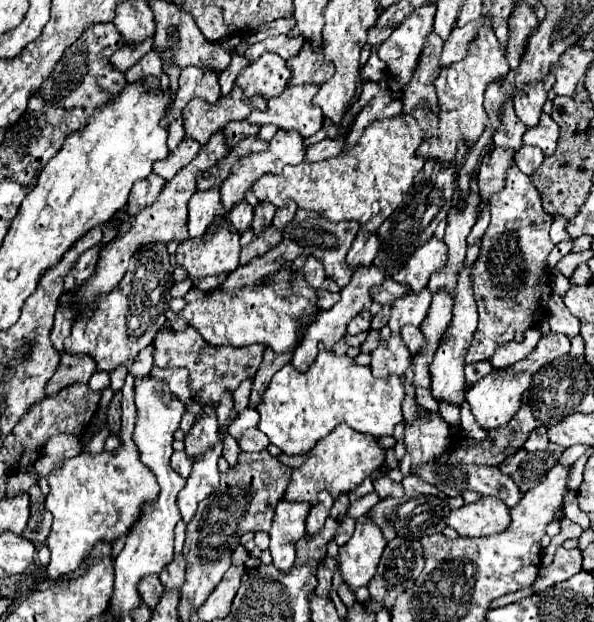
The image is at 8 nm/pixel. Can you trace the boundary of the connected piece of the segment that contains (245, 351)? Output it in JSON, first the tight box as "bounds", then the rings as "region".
{"bounds":[154,326,264,406],"region":[[[188,326],[182,332],[174,330],[160,330],[154,338],[154,364],[158,368],[188,368],[190,382],[188,388],[192,392],[192,400],[202,406],[220,406],[220,398],[224,392],[234,392],[244,380],[252,378],[256,370],[260,368],[264,346],[262,344],[250,344],[250,346],[224,346],[224,348],[212,348],[192,326]]]}

